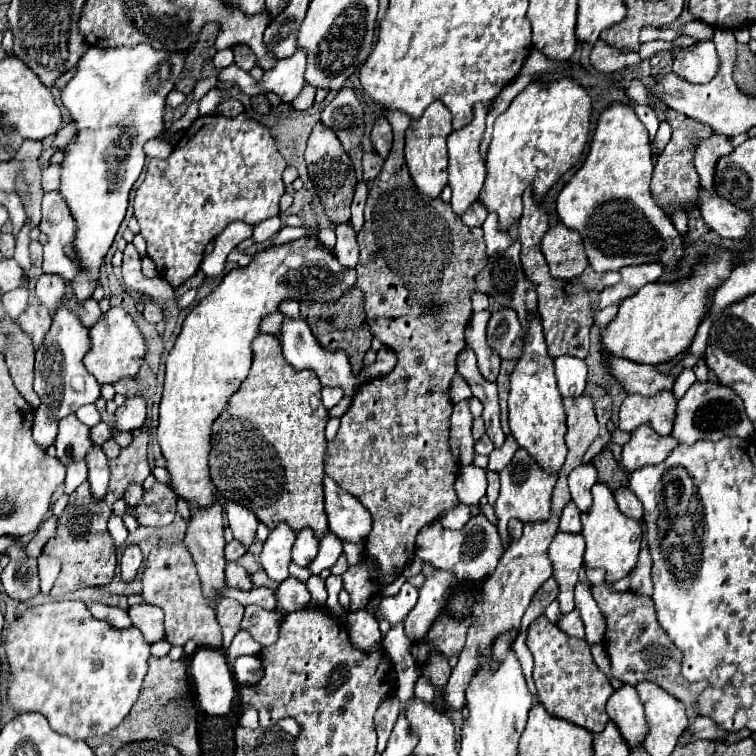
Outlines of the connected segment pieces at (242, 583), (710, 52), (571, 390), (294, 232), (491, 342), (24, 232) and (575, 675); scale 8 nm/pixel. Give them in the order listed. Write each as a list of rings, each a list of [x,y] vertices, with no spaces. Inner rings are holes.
[[[226,563],[226,585],[242,591],[248,591],[254,587],[250,581],[250,575],[238,563]]]
[[[712,41],[696,43],[678,51],[672,71],[690,83],[708,83],[718,67],[718,55]]]
[[[562,355],[554,359],[558,391],[562,397],[576,397],[582,395],[586,387],[586,363],[584,359]]]
[[[286,226],[281,229],[276,237],[272,240],[271,245],[282,245],[284,243],[289,243],[296,239],[300,239],[304,236],[318,235],[319,230],[317,228],[308,230],[304,227],[290,227]]]
[[[514,309],[494,311],[486,331],[488,347],[502,359],[518,359],[518,333],[522,333],[522,327]]]
[[[26,219],[24,227],[20,229],[18,237],[16,237],[16,253],[14,253],[14,261],[22,267],[24,273],[28,273],[32,269],[32,261],[30,261],[30,219]]]
[[[542,615],[530,623],[526,635],[526,647],[534,655],[532,677],[538,691],[538,701],[546,707],[546,711],[554,717],[586,727],[592,733],[602,731],[608,723],[604,705],[614,689],[610,681],[604,677],[604,673],[594,665],[588,643],[566,635],[558,625],[550,623]]]

